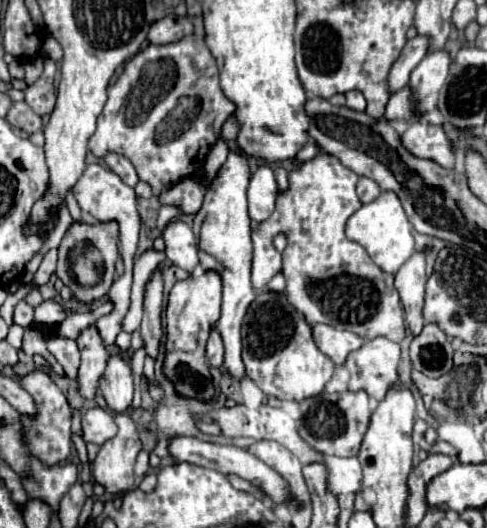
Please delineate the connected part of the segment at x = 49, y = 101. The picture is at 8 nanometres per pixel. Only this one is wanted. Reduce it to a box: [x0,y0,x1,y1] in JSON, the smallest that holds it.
[25,59,57,113]

